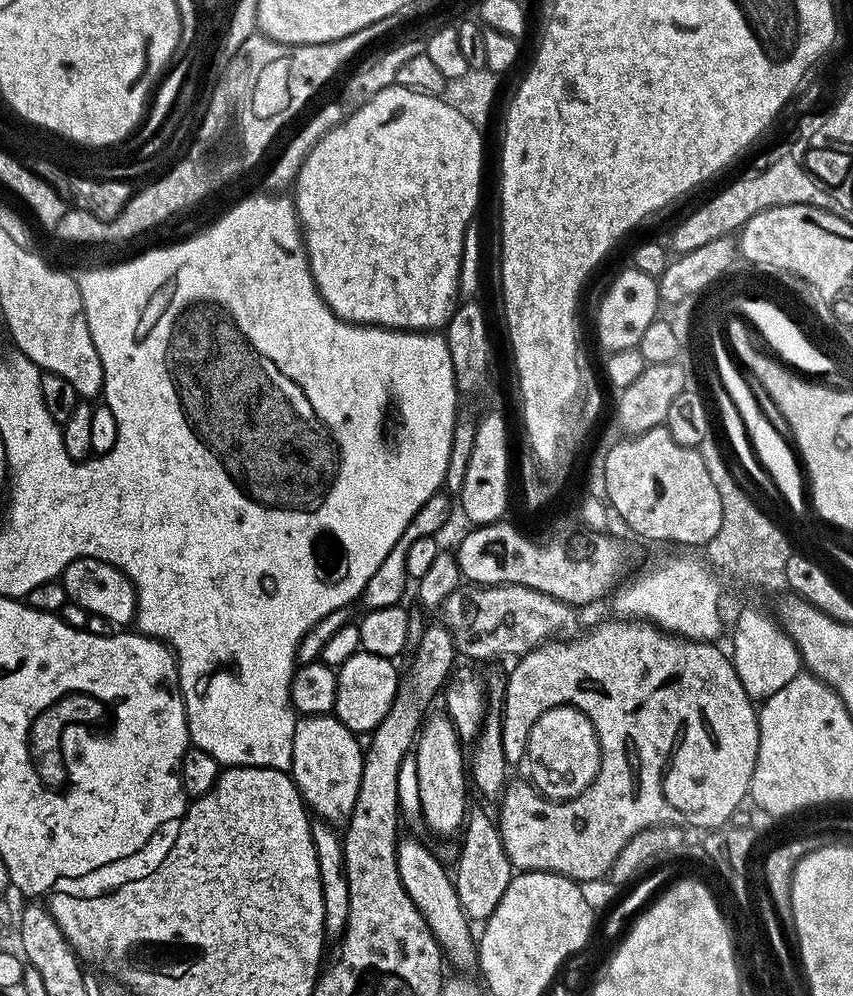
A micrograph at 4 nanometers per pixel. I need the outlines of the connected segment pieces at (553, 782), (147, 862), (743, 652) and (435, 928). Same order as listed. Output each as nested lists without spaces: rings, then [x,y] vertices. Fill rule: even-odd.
[[[572,705],[554,707],[540,715],[526,739],[525,754],[529,783],[553,803],[572,800],[584,793],[601,768],[599,732],[589,716]]]
[[[177,813],[176,816],[168,816],[152,828],[140,847],[133,849],[132,852],[124,853],[122,856],[116,856],[115,859],[106,860],[104,863],[96,864],[96,867],[90,868],[87,872],[72,873],[71,875],[56,876],[48,884],[47,888],[42,890],[44,896],[54,893],[67,894],[72,898],[96,898],[104,896],[125,885],[126,882],[134,882],[139,878],[146,878],[152,874],[165,861],[167,854],[177,841],[178,830],[181,829],[181,822],[184,820],[184,813]]]
[[[745,611],[735,625],[736,633],[732,636],[730,659],[736,666],[742,686],[753,698],[765,698],[774,694],[802,672],[802,661],[796,643],[779,623],[769,616],[763,616],[760,612]]]
[[[401,843],[396,849],[396,857],[402,886],[406,886],[406,894],[410,894],[414,906],[418,906],[418,910],[426,918],[430,930],[441,946],[443,955],[451,963],[453,960],[460,968],[466,967],[471,960],[473,963],[478,956],[477,949],[474,947],[474,932],[472,936],[471,930],[468,929],[470,921],[460,908],[456,885],[449,869],[447,872],[440,865],[439,858],[430,849],[423,848],[420,844]]]

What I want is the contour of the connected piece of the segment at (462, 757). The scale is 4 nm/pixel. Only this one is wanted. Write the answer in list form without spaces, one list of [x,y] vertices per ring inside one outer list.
[[[429,715],[424,720],[423,725],[416,737],[414,745],[414,760],[416,756],[416,792],[420,795],[420,810],[424,814],[424,820],[436,832],[456,832],[461,831],[466,819],[466,807],[464,803],[468,800],[468,790],[470,791],[470,780],[466,775],[466,752],[462,747],[459,734],[453,728],[447,715]]]

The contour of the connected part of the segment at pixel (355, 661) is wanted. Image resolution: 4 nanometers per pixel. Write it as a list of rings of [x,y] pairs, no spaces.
[[[363,650],[355,652],[346,662],[339,665],[336,672],[336,703],[334,715],[344,723],[351,732],[357,734],[371,734],[390,714],[394,704],[396,691],[399,688],[401,673],[387,656],[370,654]]]

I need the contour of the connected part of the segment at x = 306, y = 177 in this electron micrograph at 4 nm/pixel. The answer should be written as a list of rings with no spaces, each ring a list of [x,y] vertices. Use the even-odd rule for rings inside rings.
[[[393,83],[376,94],[357,112],[345,115],[336,128],[330,130],[309,152],[300,172],[294,181],[294,203],[296,205],[296,214],[300,217],[300,227],[304,237],[304,246],[308,253],[308,268],[312,271],[312,281],[316,284],[316,290],[321,298],[328,303],[328,309],[340,320],[347,320],[349,324],[363,324],[365,326],[375,326],[377,328],[390,328],[393,330],[436,330],[448,323],[449,316],[452,315],[454,305],[457,303],[456,287],[462,283],[460,274],[460,260],[464,256],[464,235],[470,231],[468,224],[472,220],[472,215],[476,212],[476,207],[480,204],[480,171],[484,168],[484,140],[481,129],[475,128],[466,118],[458,114],[457,110],[451,109],[439,95],[429,95],[426,91],[417,90],[413,87],[404,87],[398,83]]]

